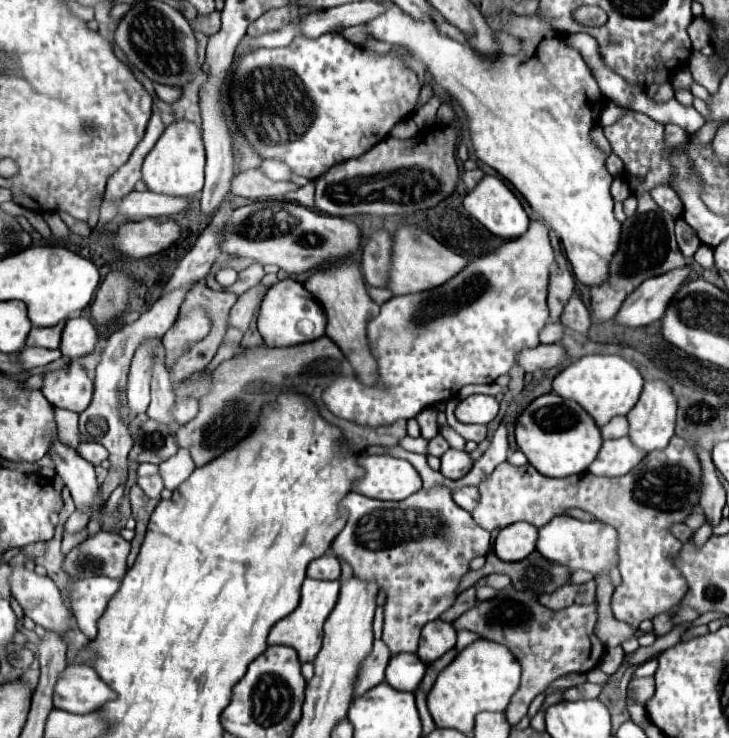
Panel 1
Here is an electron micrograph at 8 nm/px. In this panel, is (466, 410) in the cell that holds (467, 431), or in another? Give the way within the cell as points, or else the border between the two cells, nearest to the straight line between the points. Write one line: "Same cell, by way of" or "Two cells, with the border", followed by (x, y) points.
Two cells, with the border (461, 399), (461, 401), (456, 406), (456, 410), (454, 410), (454, 416), (456, 416), (456, 418), (460, 422), (466, 424), (486, 425)

